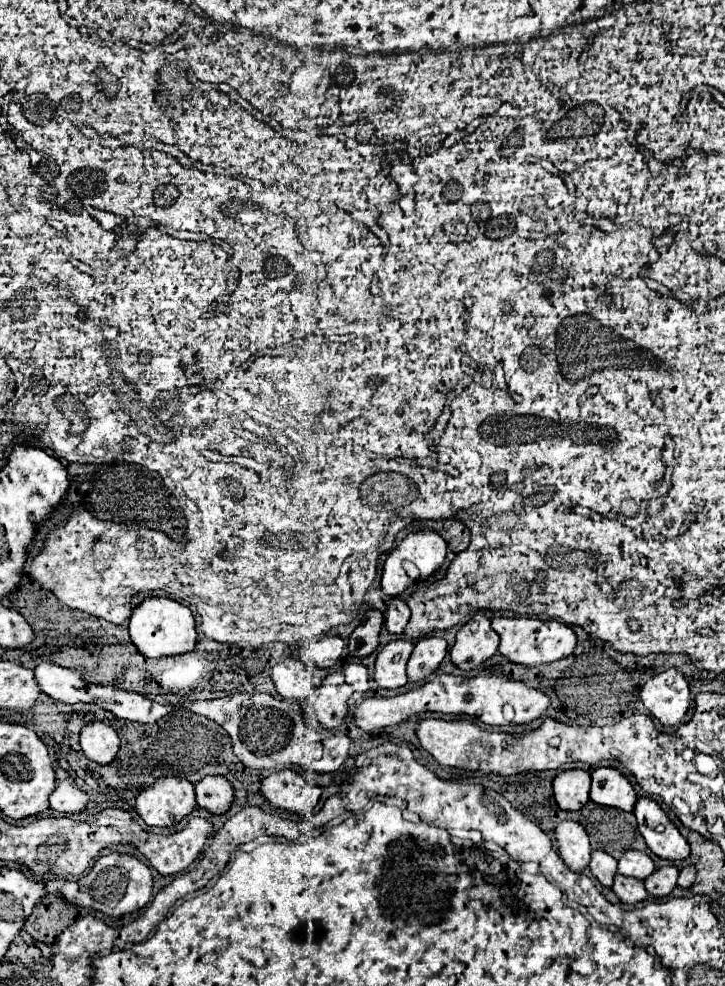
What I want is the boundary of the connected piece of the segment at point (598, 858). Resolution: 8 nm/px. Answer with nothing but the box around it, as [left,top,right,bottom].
[589,851,617,889]

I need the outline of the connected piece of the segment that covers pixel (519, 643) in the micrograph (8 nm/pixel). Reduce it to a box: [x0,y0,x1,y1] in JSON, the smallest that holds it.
[491,617,577,667]

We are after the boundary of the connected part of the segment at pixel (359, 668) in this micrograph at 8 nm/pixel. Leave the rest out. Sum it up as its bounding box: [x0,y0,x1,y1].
[343,663,369,705]

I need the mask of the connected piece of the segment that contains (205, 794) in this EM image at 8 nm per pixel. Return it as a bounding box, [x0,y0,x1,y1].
[195,777,233,815]

